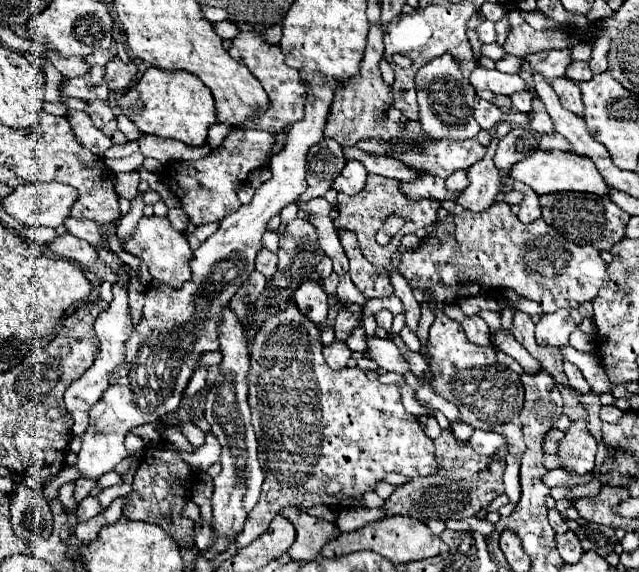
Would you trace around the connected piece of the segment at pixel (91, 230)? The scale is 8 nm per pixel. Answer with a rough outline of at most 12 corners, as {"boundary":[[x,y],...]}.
{"boundary":[[67,217],[67,233],[87,241],[99,243],[99,227],[87,219]]}

